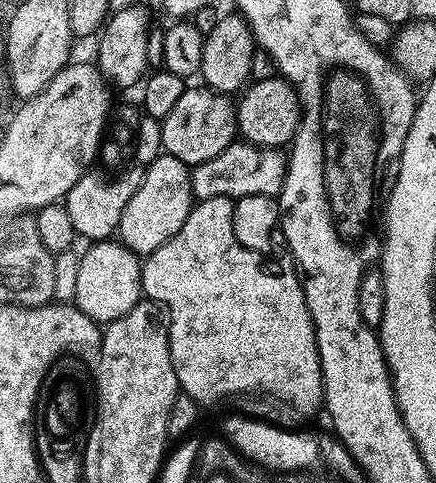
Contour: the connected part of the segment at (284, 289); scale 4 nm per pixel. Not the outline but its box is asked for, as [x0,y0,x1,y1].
[142,195,323,411]

